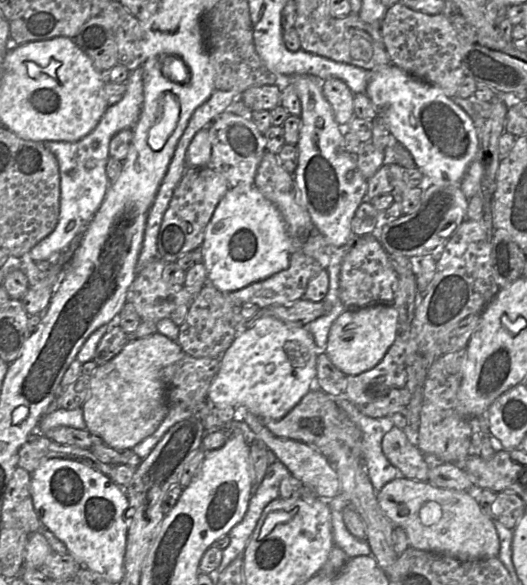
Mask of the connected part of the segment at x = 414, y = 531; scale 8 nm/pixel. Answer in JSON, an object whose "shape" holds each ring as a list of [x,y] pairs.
{"shape":[[[400,476],[377,493],[377,501],[394,526],[406,531],[410,548],[446,554],[462,561],[498,557],[500,540],[494,520],[480,508],[476,491],[442,489],[428,481]]]}

